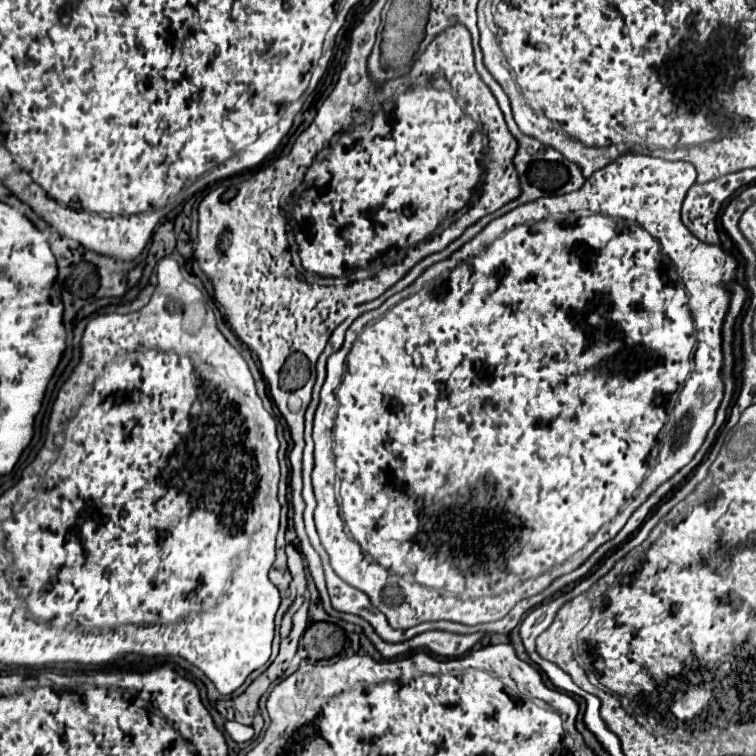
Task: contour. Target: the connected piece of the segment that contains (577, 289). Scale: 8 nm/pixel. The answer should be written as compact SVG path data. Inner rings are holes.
M630 152L622 154L612 164L594 172L594 176L590 176L580 190L570 192L566 196L542 198L536 200L534 204L518 206L504 216L494 218L474 240L464 244L448 260L430 266L412 286L388 298L380 308L356 318L354 324L350 326L354 332L352 330L346 332L342 350L334 352L334 356L328 358L328 376L320 392L320 404L314 416L314 430L312 430L312 438L314 438L314 470L312 470L314 484L312 486L318 502L314 510L314 522L322 546L330 554L330 564L334 572L350 586L368 594L372 604L382 614L386 614L392 628L406 630L414 624L428 622L428 620L450 620L466 626L476 626L482 622L494 622L498 618L504 618L520 600L540 594L558 576L578 568L578 564L582 564L586 556L590 556L598 546L602 546L606 540L612 540L620 532L622 524L626 524L628 516L664 480L674 476L680 468L684 468L694 458L708 430L714 424L716 410L724 396L722 324L730 306L730 296L732 296L730 284L736 282L736 268L738 268L738 260L730 252L726 252L720 246L712 246L696 240L696 236L682 224L680 208L686 192L694 182L696 182L696 168L688 162L670 162L670 160L644 156L644 154L630 154ZM658 444L662 444L662 448L656 452L658 464L654 464L654 468L650 468L650 476L646 476L648 458L652 456L652 450ZM336 476L340 478L342 508L336 500Z

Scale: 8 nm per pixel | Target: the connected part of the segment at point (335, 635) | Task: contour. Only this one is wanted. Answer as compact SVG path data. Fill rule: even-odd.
M314 622L302 636L302 646L312 660L334 658L344 648L344 632L340 626L330 622Z

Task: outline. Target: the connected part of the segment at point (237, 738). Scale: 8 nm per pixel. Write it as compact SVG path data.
M226 724L228 734L232 734L234 742L248 742L254 736L254 728L250 726L242 726L242 724Z

